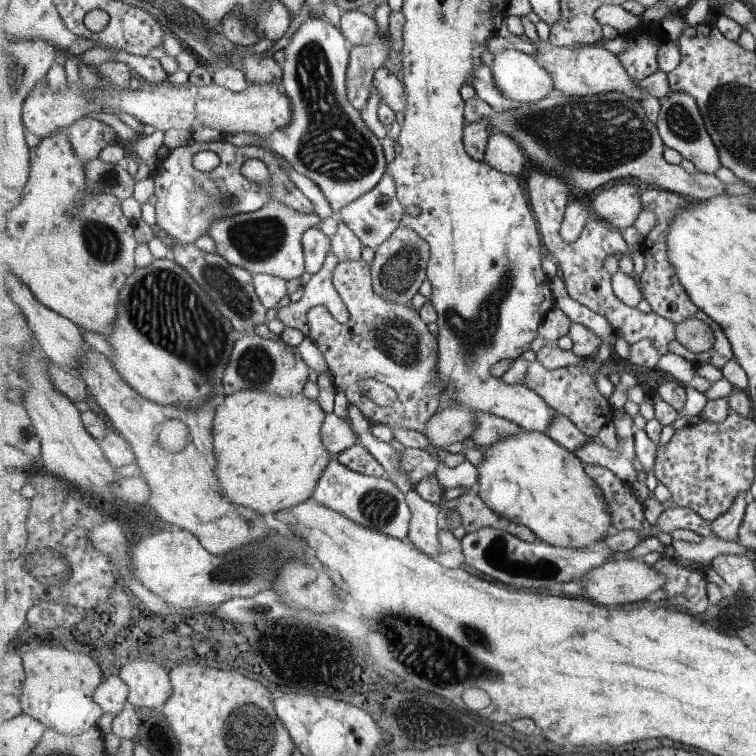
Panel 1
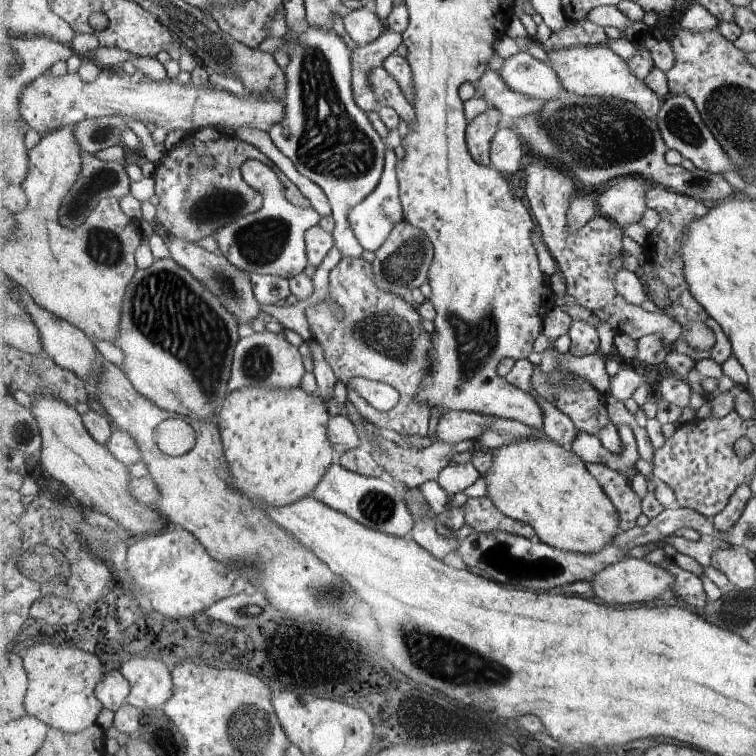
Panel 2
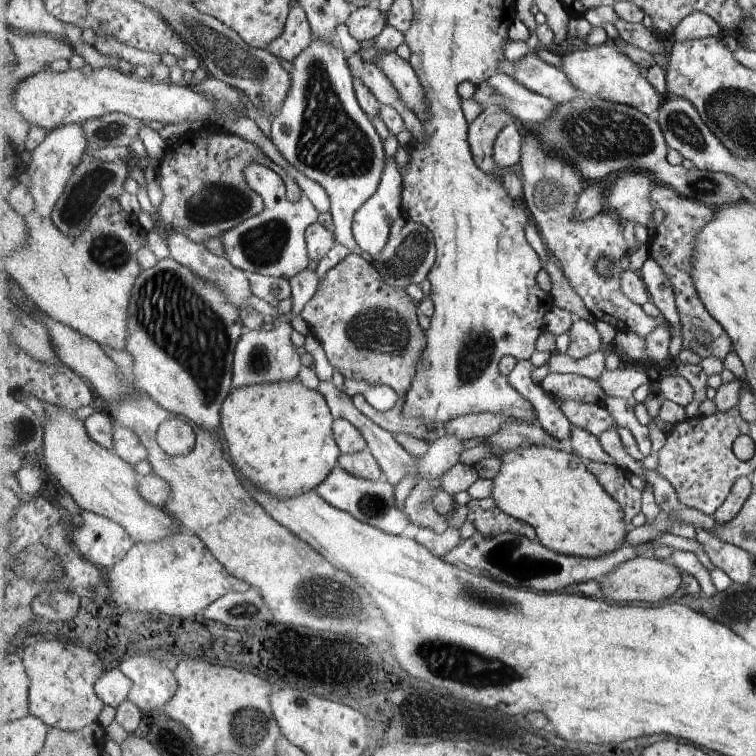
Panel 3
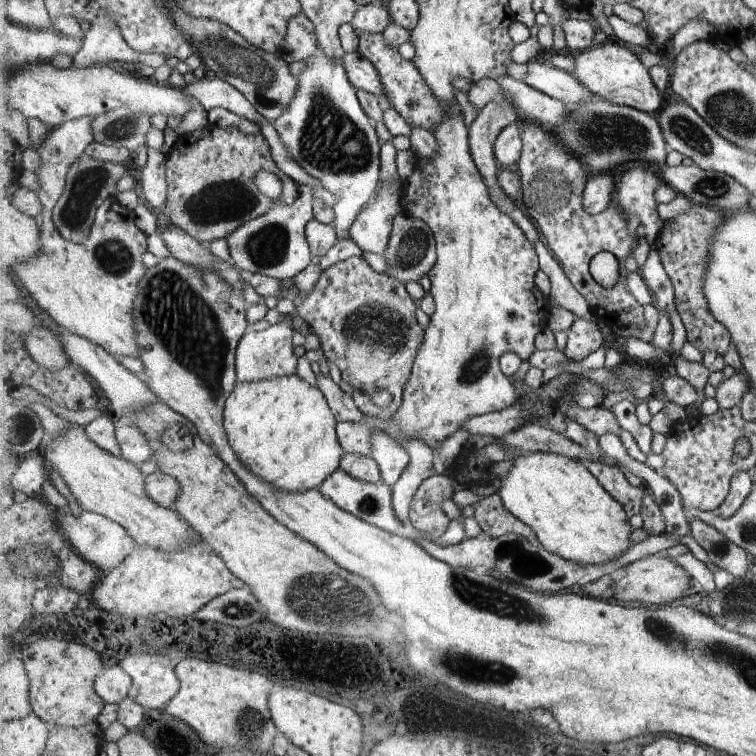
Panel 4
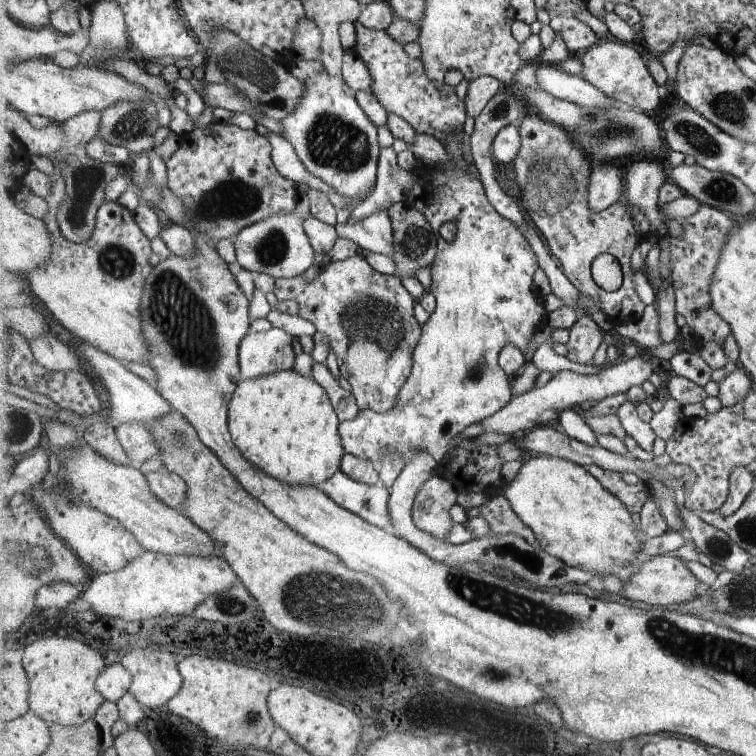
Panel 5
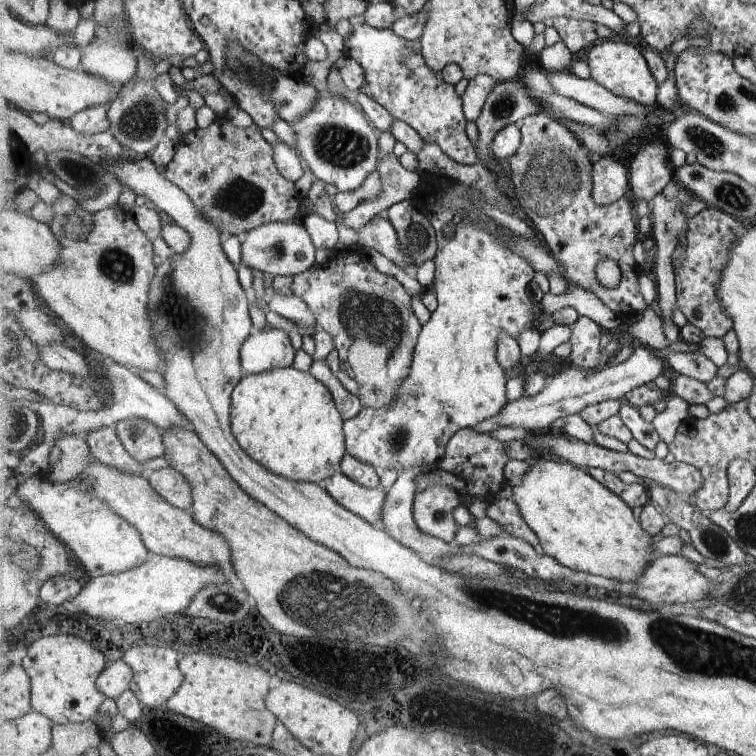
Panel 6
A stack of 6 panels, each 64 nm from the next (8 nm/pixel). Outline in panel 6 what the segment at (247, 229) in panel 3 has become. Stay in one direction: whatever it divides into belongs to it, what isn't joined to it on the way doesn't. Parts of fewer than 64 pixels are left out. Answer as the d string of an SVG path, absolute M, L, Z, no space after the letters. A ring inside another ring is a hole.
M300 217L292 223L267 223L241 235L243 240L242 260L250 268L251 287L255 293L255 301L252 305L261 307L265 312L270 310L270 306L267 305L267 290L265 290L263 282L264 274L294 277L311 267L317 266L317 260L315 260L316 246L309 231L305 228L303 218Z

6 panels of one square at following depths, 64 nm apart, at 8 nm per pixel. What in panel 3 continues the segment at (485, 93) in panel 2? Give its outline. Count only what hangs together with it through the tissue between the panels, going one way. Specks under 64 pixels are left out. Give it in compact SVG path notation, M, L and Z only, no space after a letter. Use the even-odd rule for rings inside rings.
M497 72L495 76L491 76L489 82L495 95L503 97L499 106L526 124L543 124L557 108L557 102L527 90L506 74Z

